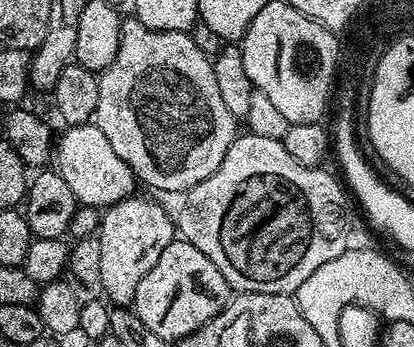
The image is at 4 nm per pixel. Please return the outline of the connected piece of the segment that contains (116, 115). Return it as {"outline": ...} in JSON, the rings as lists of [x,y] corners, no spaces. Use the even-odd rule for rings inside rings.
{"outline":[[[136,18],[123,19],[120,50],[116,50],[112,66],[98,76],[98,89],[100,102],[96,102],[93,123],[141,183],[143,180],[148,187],[162,192],[185,194],[224,162],[224,154],[228,154],[228,146],[236,135],[236,121],[220,98],[211,57],[202,51],[190,32],[152,30]]]}

